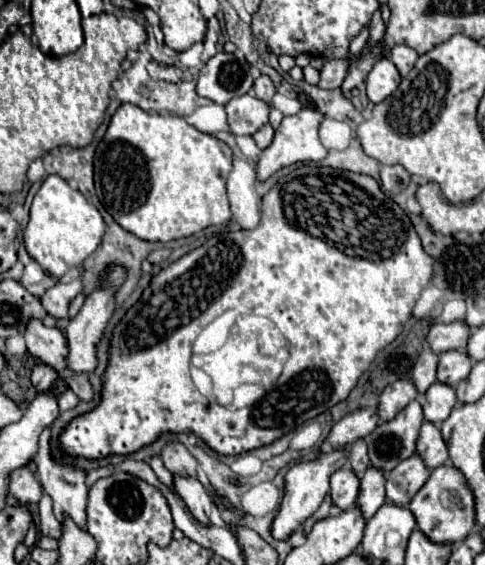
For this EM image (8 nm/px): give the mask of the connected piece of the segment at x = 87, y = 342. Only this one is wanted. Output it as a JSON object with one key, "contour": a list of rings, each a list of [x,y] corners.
{"contour":[[[114,274],[108,276],[106,282],[110,288],[102,288],[94,294],[90,294],[82,306],[82,310],[78,312],[76,318],[70,320],[70,326],[66,328],[66,338],[68,338],[68,358],[66,358],[66,366],[68,370],[72,370],[74,374],[88,374],[98,366],[98,358],[96,358],[96,346],[100,344],[106,324],[114,312]]]}

